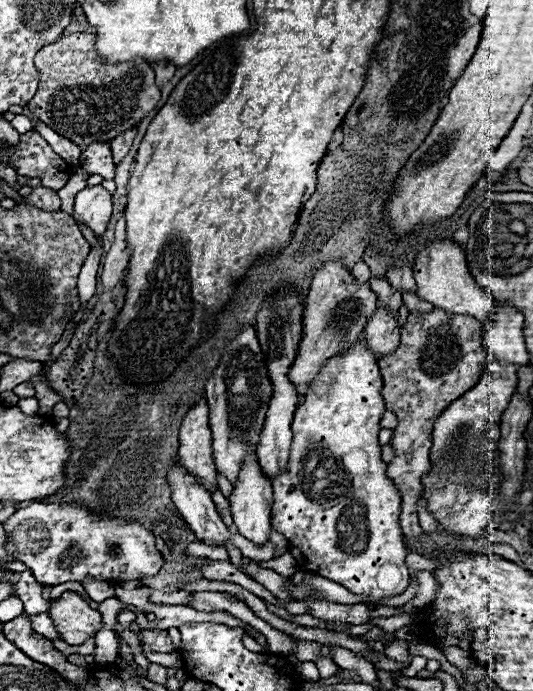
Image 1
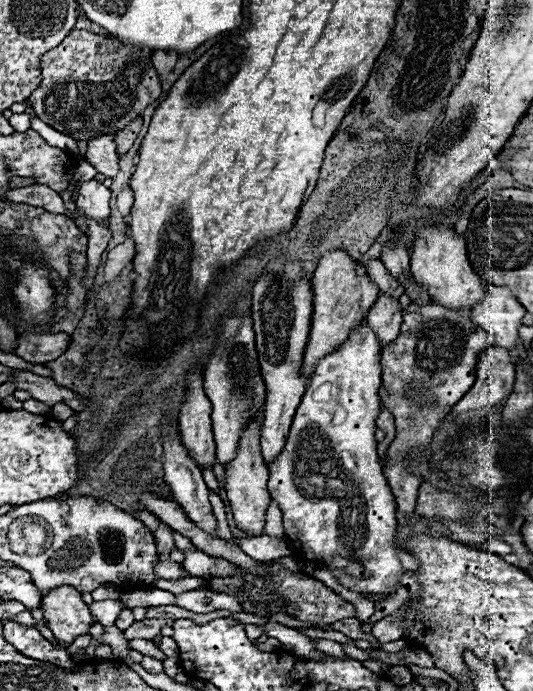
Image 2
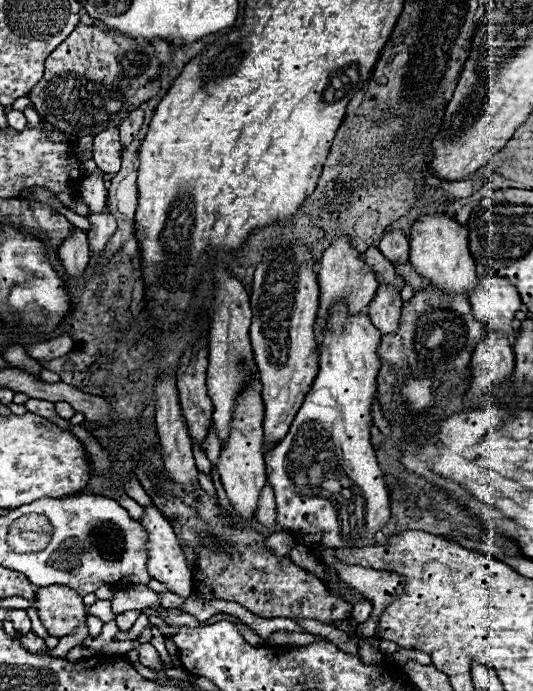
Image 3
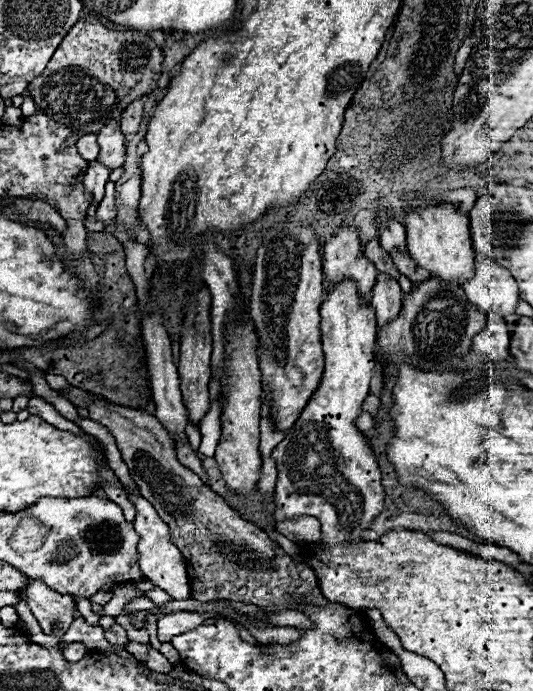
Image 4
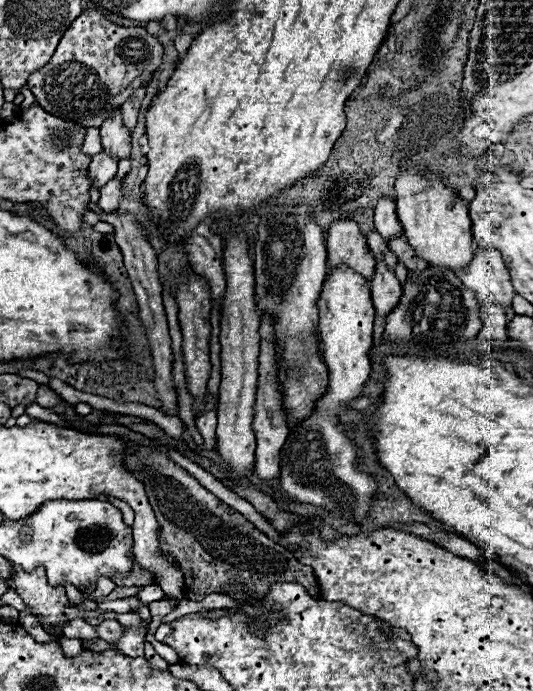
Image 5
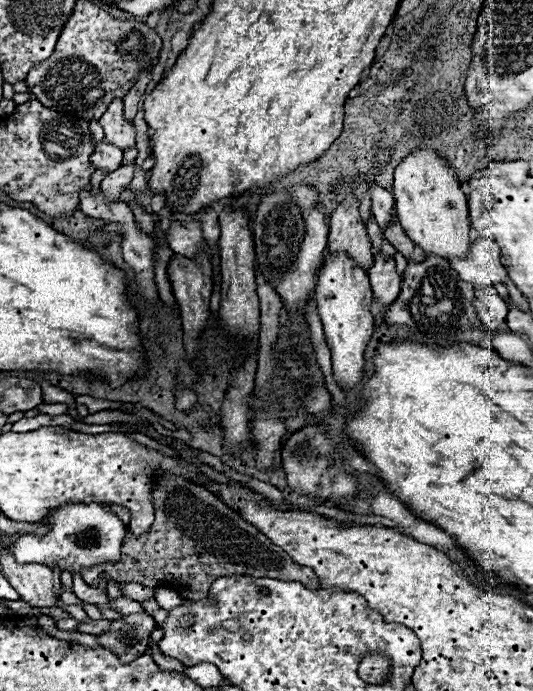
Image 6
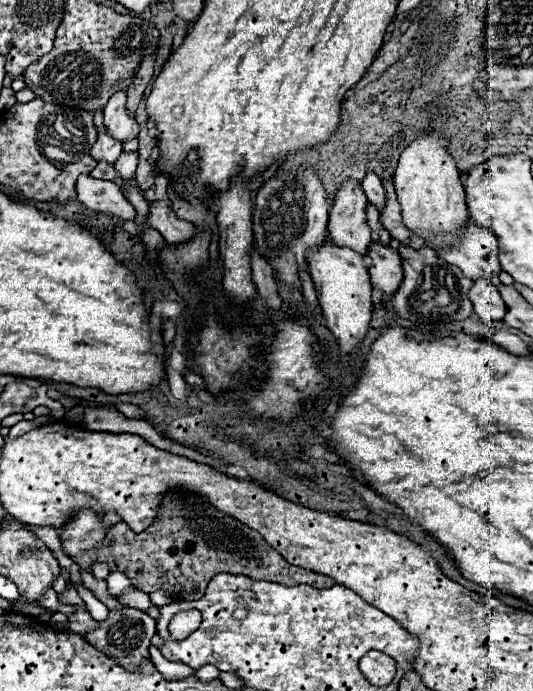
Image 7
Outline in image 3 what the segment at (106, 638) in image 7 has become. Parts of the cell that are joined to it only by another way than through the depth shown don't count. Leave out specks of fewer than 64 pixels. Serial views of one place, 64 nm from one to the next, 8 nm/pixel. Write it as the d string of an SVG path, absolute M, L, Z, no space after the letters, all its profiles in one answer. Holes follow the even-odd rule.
M140 644L140 646L134 648L134 650L138 650L140 662L142 662L144 666L148 666L150 670L154 670L154 668L160 664L160 656L158 656L158 652L154 650L152 644Z

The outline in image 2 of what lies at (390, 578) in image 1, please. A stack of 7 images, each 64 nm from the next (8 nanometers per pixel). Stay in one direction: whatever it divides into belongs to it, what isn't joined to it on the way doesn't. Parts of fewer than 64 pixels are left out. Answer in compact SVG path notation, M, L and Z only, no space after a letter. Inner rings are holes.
M362 322L354 330L350 330L346 342L326 354L306 388L306 394L302 396L302 402L296 410L290 434L286 438L286 446L282 452L274 458L274 462L268 464L268 490L272 498L278 502L282 510L282 524L284 532L290 538L290 544L294 546L294 552L302 558L314 560L326 568L330 568L342 586L356 590L356 592L384 592L392 594L398 586L398 578L404 574L404 568L398 560L398 544L396 544L396 502L392 496L390 486L386 484L384 470L378 464L376 454L376 416L380 412L380 342L374 330ZM332 554L338 554L342 558L362 558L356 560L362 564L368 572L372 572L372 578L356 580L332 566L328 566L328 560Z

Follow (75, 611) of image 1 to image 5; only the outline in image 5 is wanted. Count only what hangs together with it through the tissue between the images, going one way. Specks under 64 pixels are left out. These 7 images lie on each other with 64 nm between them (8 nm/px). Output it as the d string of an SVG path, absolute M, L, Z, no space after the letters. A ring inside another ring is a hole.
M12 566L10 576L12 588L20 594L24 604L32 608L36 614L44 616L48 632L60 632L66 616L64 608L66 604L66 592L62 586L50 586L46 580L46 570L36 568L32 572Z

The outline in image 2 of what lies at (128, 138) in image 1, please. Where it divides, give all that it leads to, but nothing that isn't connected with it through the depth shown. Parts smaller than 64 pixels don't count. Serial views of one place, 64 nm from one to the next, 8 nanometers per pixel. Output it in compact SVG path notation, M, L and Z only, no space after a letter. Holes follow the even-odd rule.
M136 116L136 118L130 122L130 126L122 128L122 130L116 134L116 144L118 144L118 154L120 154L120 156L130 150L134 138L136 138L138 132L140 132L140 126L142 126L142 116Z

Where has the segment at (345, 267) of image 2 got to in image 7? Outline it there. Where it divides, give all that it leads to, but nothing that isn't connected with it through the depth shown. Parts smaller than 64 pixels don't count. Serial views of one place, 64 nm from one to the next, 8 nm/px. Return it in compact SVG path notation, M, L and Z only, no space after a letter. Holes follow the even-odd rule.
M346 180L336 192L330 220L328 236L338 246L350 246L360 254L366 254L372 242L372 230L366 224L366 194L356 180Z

